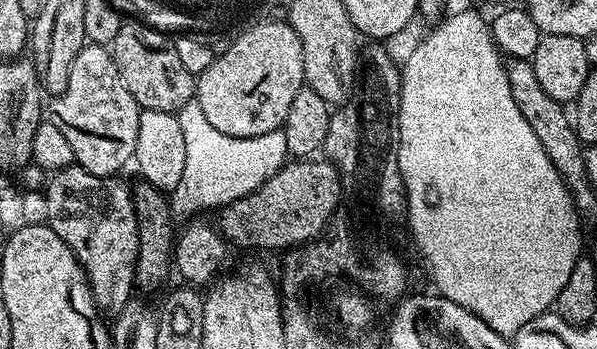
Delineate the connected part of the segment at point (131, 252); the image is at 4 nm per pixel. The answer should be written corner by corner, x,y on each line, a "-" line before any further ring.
71,165
66,170
58,170
48,179
43,193
47,200
47,225
67,244
79,264
85,270
93,299
98,310
116,312
122,310
131,300
129,293
134,293
135,260
137,259
137,221
133,207
133,195
128,185
117,182
116,177
100,178
87,172
79,165

